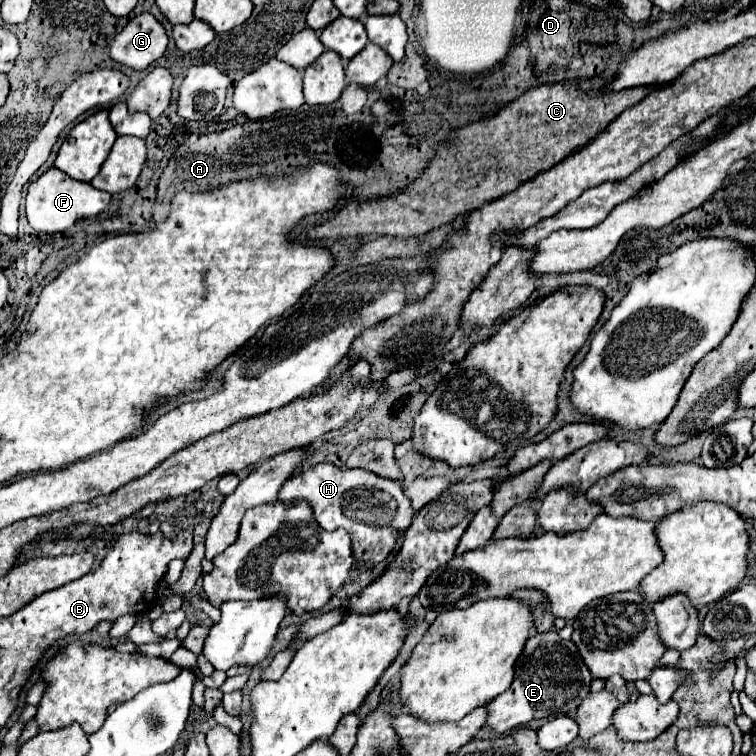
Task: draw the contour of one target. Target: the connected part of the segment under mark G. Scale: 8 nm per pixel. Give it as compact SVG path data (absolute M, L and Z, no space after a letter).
M153 14L135 16L113 40L111 58L133 70L145 70L159 60L169 44L163 24Z

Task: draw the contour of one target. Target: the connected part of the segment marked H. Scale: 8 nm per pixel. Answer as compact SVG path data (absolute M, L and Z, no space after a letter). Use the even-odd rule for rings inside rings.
M319 462L287 480L279 490L279 502L305 500L321 528L345 528L353 542L353 558L357 562L379 564L395 546L393 530L407 528L415 510L403 488L395 480L381 478L361 468L339 468L331 462Z

